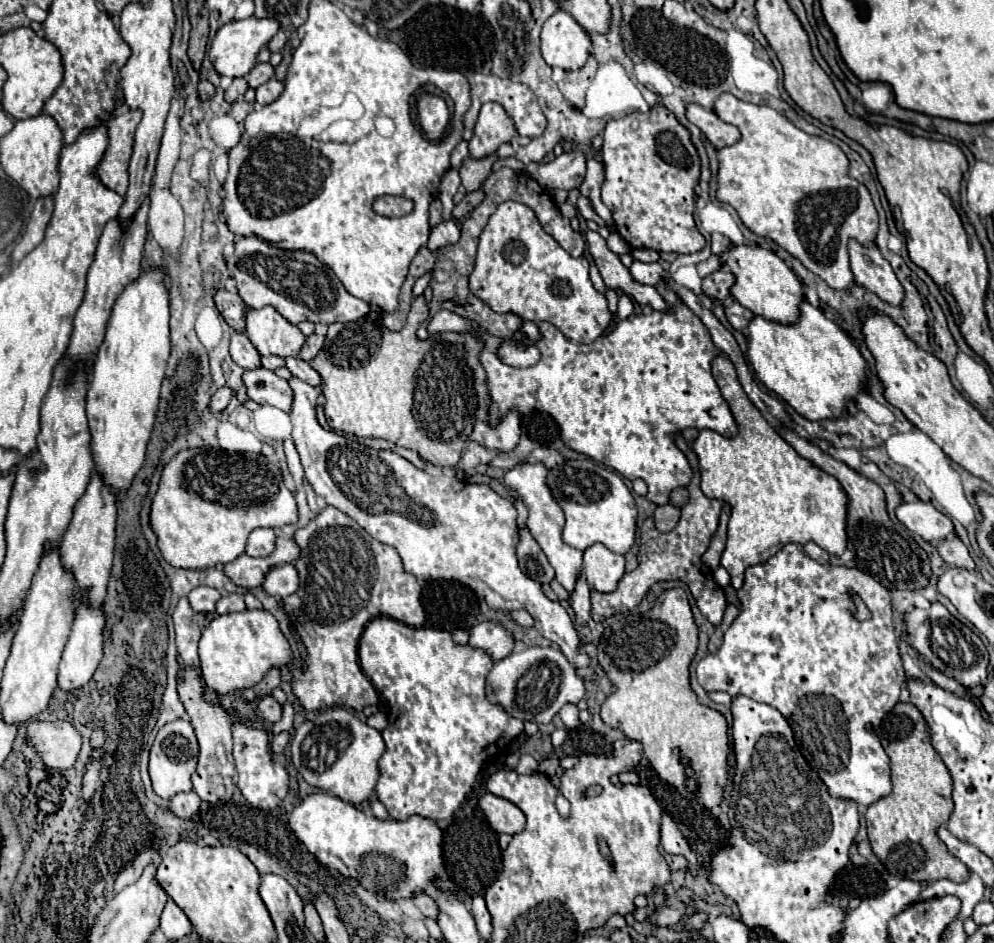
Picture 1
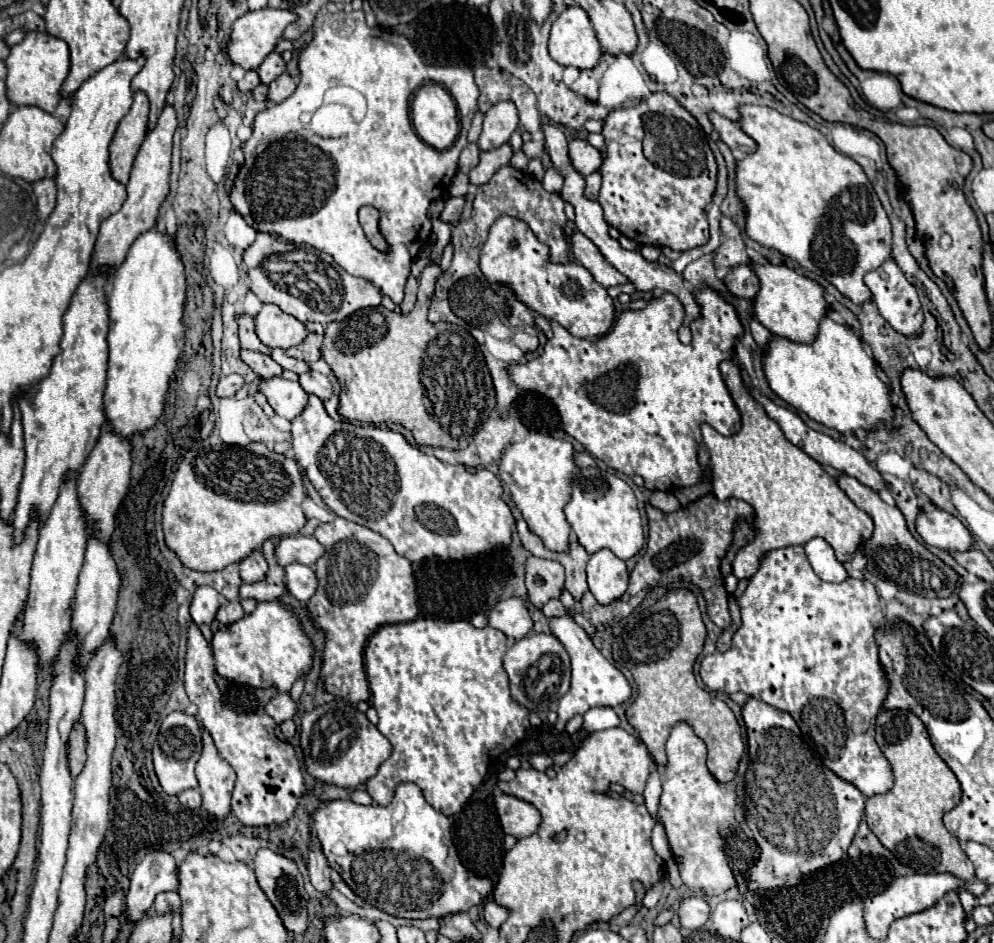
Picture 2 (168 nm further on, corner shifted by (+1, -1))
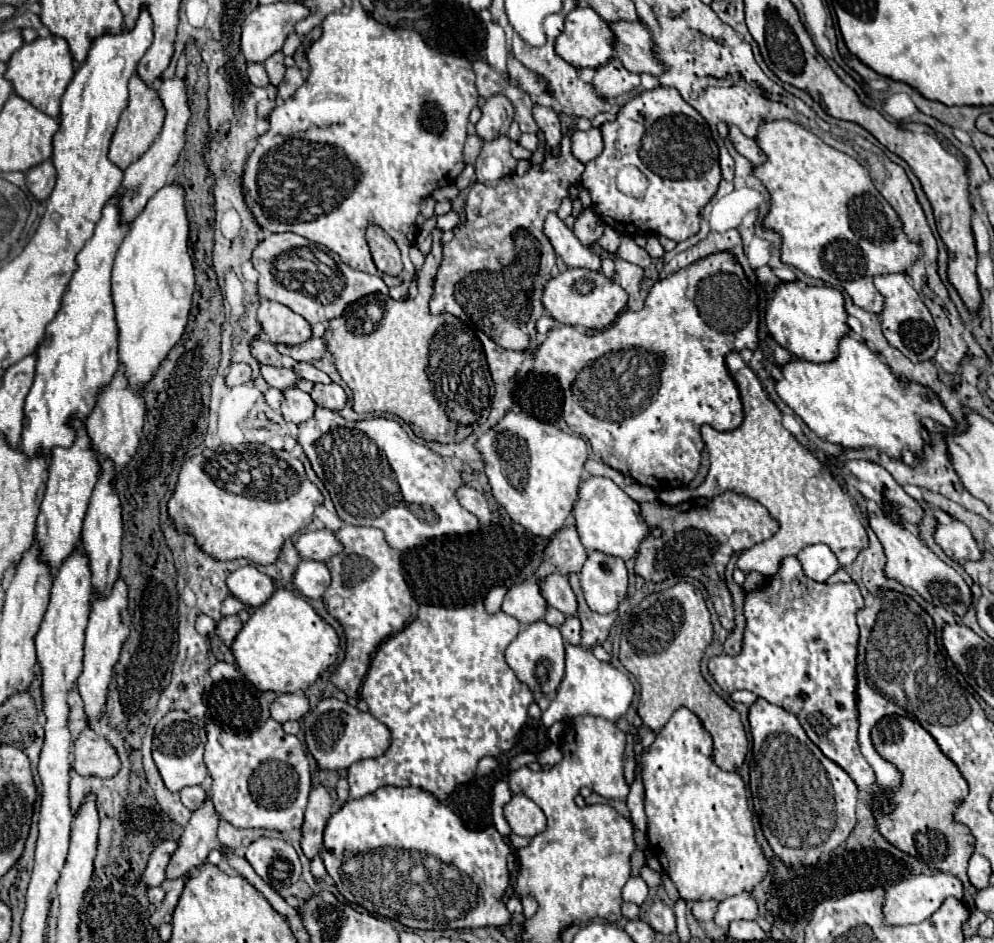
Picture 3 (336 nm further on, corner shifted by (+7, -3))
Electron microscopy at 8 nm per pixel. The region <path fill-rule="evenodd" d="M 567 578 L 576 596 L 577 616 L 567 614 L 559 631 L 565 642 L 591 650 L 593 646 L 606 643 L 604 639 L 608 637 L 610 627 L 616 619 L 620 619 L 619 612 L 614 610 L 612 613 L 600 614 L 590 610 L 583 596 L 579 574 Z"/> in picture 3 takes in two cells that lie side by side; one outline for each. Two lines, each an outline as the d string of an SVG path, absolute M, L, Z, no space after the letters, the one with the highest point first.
M579 574L570 575L567 578L577 600L577 619L582 624L580 646L591 650L593 646L606 643L604 639L608 637L610 627L614 625L616 619L620 619L619 612L614 610L612 613L600 614L590 610L583 596Z
M567 614L565 616L564 624L561 625L559 631L563 639L565 639L565 642L573 645L580 645L582 624L580 624L577 616Z

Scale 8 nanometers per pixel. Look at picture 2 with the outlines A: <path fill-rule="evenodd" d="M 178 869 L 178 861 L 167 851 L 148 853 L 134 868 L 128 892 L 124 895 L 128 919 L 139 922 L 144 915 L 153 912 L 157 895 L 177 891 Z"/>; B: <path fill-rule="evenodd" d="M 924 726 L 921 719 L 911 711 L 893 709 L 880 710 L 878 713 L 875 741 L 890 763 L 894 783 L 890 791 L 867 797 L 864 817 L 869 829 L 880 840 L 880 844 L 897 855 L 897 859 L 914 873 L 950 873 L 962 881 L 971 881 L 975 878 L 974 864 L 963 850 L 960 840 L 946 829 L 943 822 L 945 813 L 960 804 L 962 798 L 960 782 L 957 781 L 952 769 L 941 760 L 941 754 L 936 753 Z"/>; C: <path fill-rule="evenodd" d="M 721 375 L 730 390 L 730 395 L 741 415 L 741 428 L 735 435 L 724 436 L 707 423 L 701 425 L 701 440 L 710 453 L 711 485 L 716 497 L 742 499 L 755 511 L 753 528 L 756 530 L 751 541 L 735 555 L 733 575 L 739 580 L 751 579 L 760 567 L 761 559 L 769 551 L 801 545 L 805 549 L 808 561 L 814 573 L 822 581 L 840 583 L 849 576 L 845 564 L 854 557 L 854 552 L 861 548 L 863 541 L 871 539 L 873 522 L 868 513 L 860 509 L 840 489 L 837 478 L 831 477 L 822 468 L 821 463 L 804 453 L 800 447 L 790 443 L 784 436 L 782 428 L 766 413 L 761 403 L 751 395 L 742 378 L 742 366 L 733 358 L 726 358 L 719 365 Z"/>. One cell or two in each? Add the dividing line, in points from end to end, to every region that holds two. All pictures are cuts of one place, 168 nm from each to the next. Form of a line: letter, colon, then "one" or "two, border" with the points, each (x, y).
A: one
B: one
C: two, border (803, 546), (813, 536), (821, 536), (831, 546), (835, 556), (844, 564)

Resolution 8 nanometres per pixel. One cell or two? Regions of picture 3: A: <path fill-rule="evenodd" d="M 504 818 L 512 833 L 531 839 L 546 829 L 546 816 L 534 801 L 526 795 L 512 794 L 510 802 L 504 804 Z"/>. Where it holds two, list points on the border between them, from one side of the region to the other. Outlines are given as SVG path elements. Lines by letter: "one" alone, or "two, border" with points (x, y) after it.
A: one

